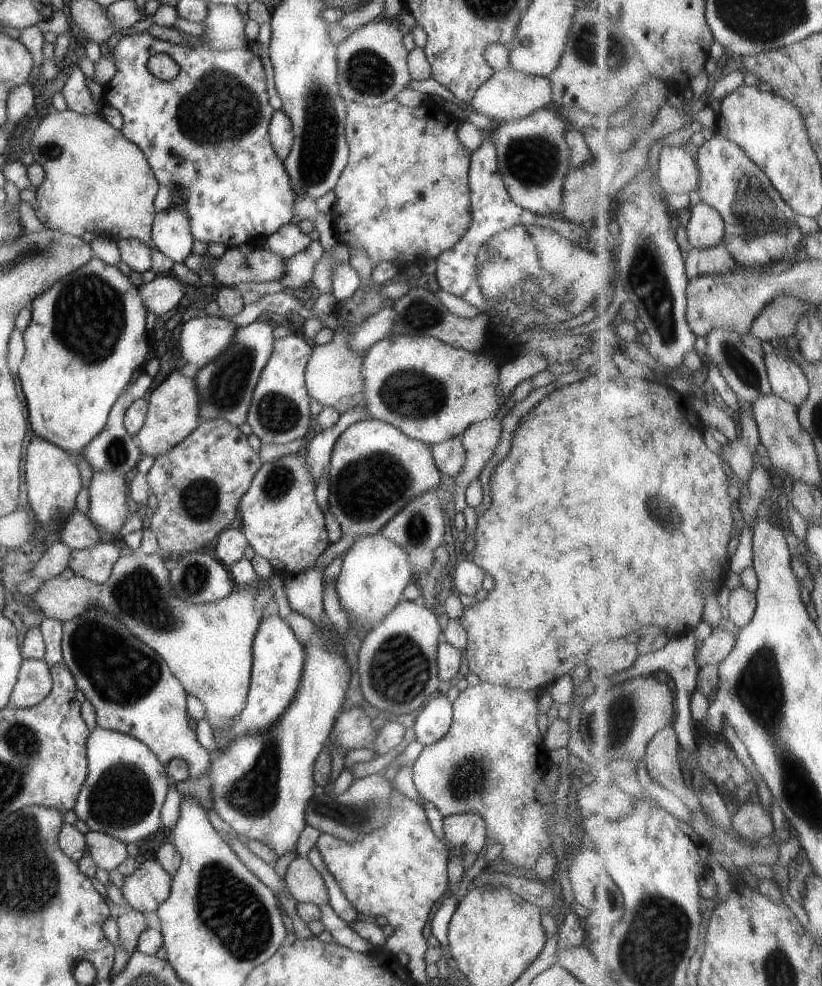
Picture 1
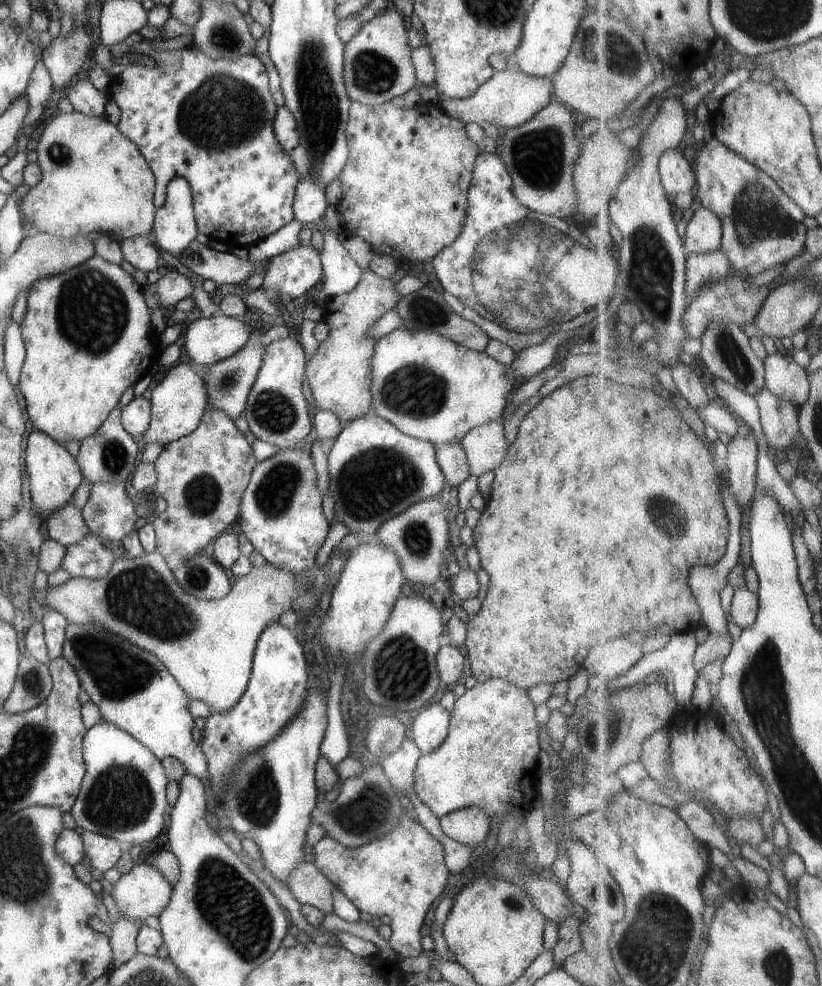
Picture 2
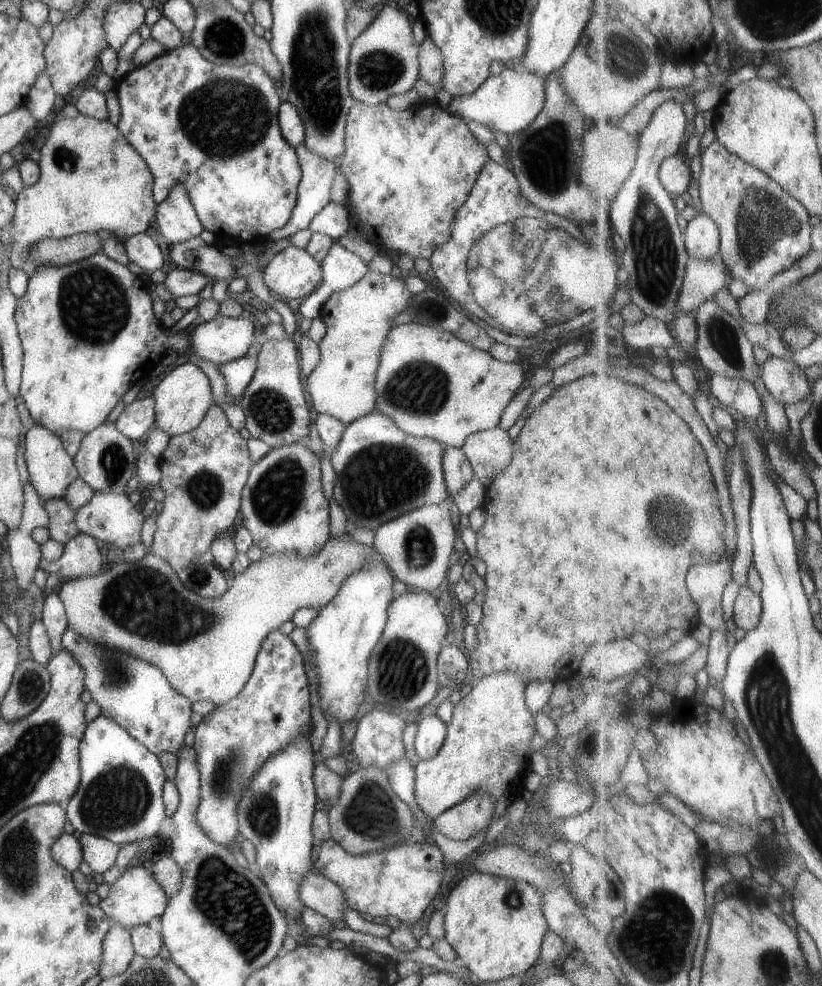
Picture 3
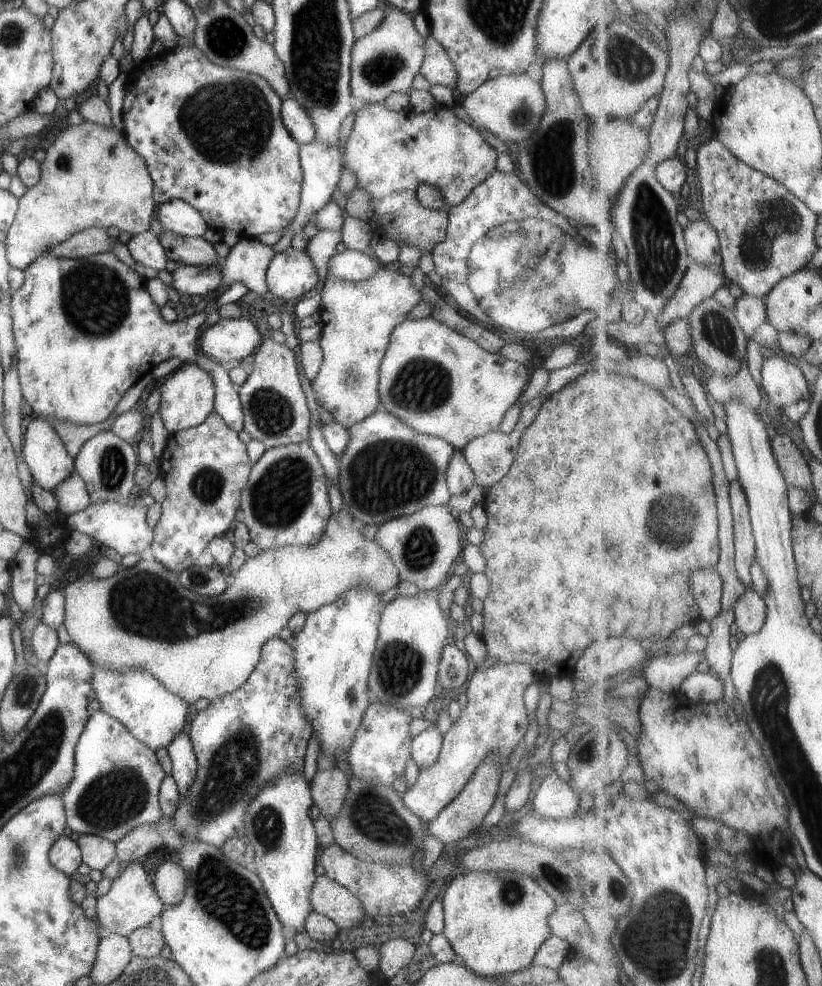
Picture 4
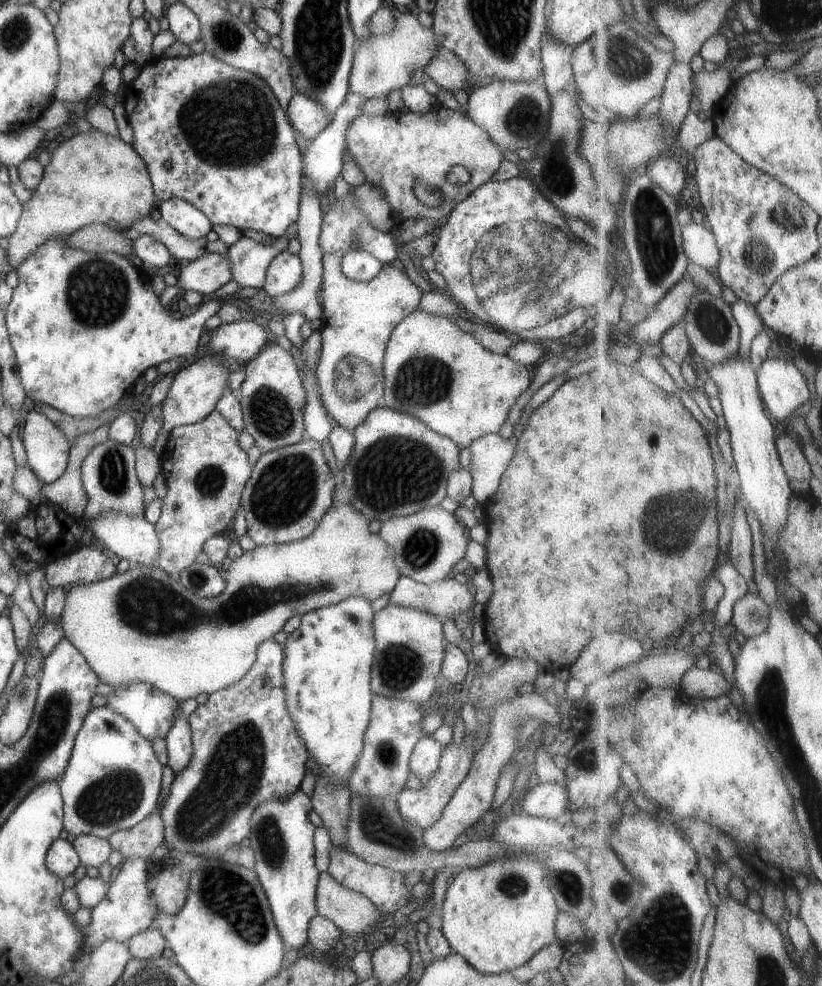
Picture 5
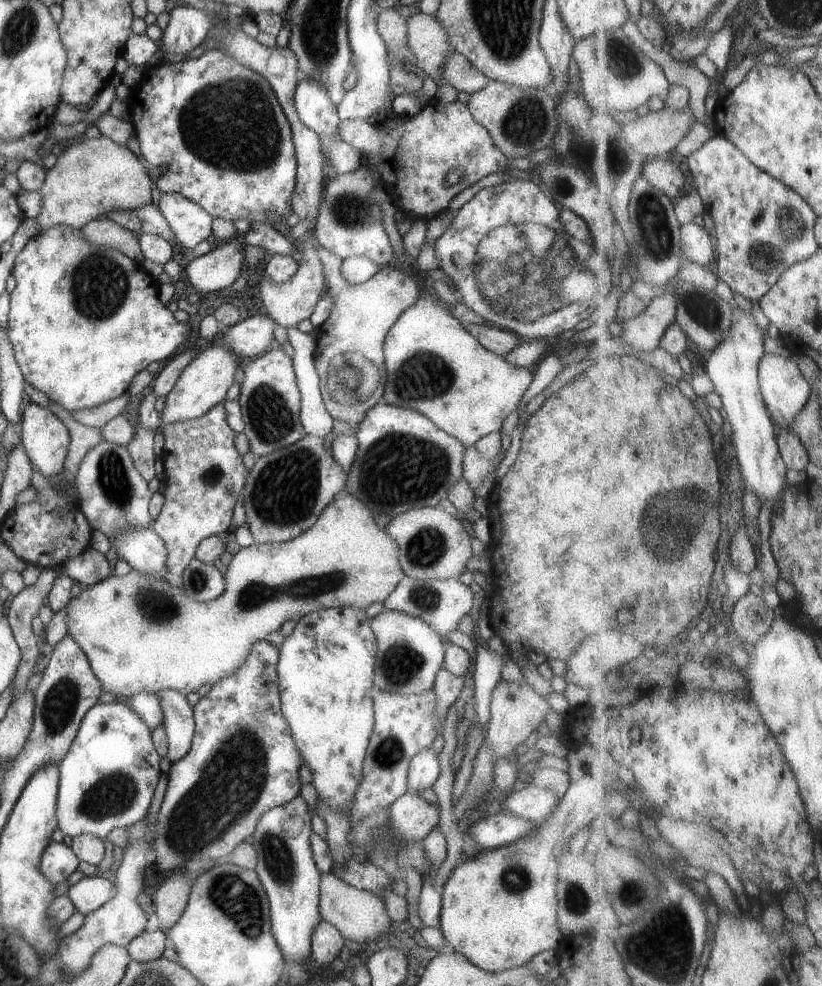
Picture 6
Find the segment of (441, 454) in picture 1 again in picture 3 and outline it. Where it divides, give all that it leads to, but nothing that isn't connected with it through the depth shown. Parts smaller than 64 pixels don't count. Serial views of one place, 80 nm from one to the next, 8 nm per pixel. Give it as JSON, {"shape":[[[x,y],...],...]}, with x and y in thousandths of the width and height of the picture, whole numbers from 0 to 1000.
{"shape":[[[540,453],[538,478],[543,496],[549,503],[561,497],[577,484],[568,463],[556,453]]]}

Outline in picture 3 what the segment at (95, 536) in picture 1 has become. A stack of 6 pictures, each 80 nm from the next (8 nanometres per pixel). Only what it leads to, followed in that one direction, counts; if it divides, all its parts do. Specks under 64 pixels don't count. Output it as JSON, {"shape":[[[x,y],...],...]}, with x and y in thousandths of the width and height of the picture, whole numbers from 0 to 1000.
{"shape":[[[74,504],[51,507],[50,511],[60,522],[57,532],[60,546],[78,553],[95,540],[89,529],[91,518]]]}

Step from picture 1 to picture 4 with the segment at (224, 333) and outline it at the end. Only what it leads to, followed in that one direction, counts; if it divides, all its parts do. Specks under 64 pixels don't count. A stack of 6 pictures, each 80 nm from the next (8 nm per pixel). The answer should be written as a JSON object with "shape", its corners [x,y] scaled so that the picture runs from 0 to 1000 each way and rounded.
{"shape":[[[266,324],[245,339],[242,353],[264,367],[296,365],[320,346],[311,331],[300,324]]]}

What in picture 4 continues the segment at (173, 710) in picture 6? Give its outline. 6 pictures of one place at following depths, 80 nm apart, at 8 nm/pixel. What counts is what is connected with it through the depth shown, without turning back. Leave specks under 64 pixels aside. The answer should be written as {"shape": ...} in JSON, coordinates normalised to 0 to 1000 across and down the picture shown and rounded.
{"shape":[[[226,739],[218,741],[207,751],[207,754],[202,757],[202,762],[209,777],[207,787],[210,788],[221,808],[232,795],[238,782],[238,771]]]}

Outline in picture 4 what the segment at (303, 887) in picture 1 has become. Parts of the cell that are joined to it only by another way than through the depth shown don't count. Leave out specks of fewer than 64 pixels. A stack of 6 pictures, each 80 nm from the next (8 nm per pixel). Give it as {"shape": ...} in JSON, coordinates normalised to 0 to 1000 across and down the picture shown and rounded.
{"shape":[[[395,886],[383,889],[375,914],[380,923],[404,933],[414,946],[434,940],[444,926],[439,914],[426,903]]]}

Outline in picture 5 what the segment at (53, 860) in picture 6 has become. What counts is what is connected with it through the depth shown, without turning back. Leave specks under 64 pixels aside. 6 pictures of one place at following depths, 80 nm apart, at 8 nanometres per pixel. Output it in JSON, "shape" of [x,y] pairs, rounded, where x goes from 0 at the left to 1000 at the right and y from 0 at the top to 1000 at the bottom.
{"shape":[[[67,851],[57,861],[54,870],[55,880],[77,892],[96,878],[97,870],[89,857],[80,851]]]}

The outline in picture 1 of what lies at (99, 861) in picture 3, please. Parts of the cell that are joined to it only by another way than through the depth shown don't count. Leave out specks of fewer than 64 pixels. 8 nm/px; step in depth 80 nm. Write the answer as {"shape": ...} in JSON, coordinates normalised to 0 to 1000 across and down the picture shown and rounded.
{"shape":[[[107,843],[102,848],[105,861],[117,880],[133,885],[156,869],[153,857],[139,849],[117,843]]]}

